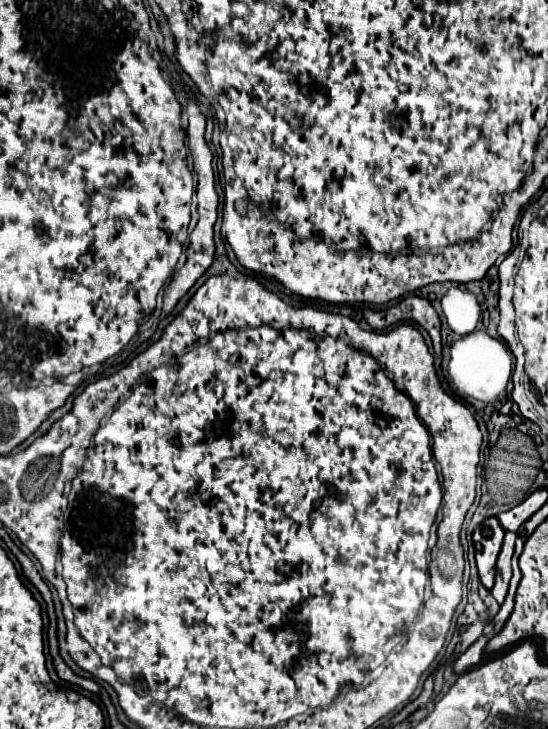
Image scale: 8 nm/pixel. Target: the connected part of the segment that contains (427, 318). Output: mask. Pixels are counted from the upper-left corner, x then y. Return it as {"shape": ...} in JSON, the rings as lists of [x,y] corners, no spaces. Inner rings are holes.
{"shape":[[[409,296],[409,298],[401,300],[397,306],[389,308],[389,310],[383,310],[383,312],[365,310],[365,320],[373,328],[387,328],[387,326],[391,326],[395,322],[401,322],[401,320],[413,320],[413,322],[425,326],[425,330],[429,332],[433,342],[437,340],[437,346],[433,346],[435,354],[441,352],[441,336],[439,336],[441,322],[439,322],[439,316],[433,310],[433,306],[423,298]]]}

